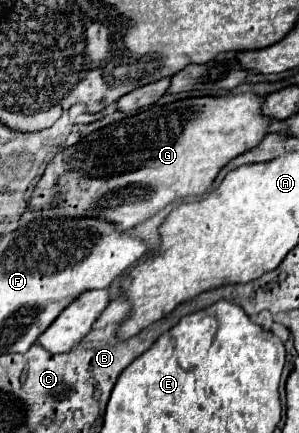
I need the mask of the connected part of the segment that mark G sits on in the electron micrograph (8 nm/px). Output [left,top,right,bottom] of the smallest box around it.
[20,93,272,231]

